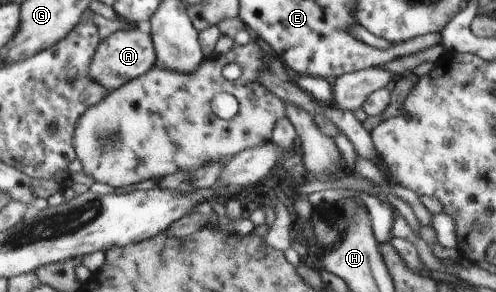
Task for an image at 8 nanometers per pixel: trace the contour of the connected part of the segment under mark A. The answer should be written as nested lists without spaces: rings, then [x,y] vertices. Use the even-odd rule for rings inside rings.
[[[137,25],[132,26],[133,29],[115,31],[100,41],[94,60],[91,61],[90,77],[94,78],[108,91],[122,88],[125,81],[142,76],[155,61],[157,53],[153,53],[153,39],[149,39],[147,33],[141,33]]]

